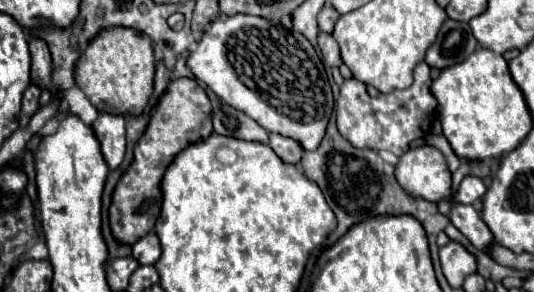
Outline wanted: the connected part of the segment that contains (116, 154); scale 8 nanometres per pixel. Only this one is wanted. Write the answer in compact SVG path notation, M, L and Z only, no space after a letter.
M100 113L100 117L92 125L92 129L94 129L96 139L100 141L100 151L102 151L102 157L106 161L108 169L114 171L122 163L124 149L126 149L124 117Z

